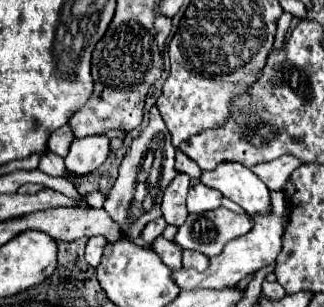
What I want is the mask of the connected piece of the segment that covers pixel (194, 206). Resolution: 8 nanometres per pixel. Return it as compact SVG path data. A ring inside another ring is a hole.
M197 183L189 189L187 195L187 211L189 213L203 213L203 211L211 211L217 209L221 205L223 195L215 189L205 187L203 183Z

